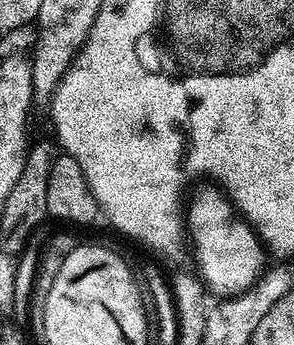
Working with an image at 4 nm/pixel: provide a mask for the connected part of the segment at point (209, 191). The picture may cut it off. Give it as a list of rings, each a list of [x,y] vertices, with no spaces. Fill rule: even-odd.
[[[219,187],[200,188],[186,204],[186,232],[192,235],[192,248],[196,251],[198,275],[205,285],[216,295],[216,298],[235,298],[249,291],[266,271],[264,264],[265,245],[256,234],[255,228],[248,220],[241,218],[234,211],[232,200]]]

